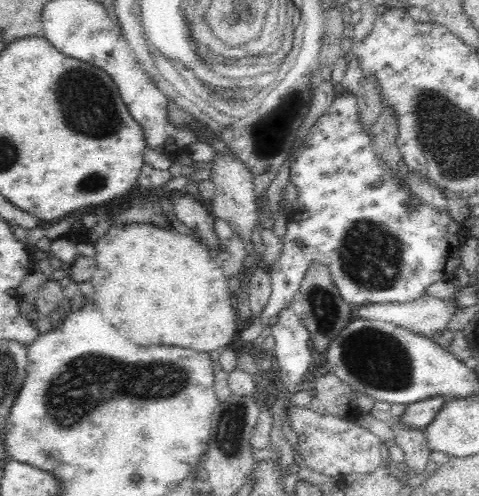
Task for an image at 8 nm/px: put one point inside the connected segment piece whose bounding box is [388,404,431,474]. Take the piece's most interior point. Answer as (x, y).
(413, 442)

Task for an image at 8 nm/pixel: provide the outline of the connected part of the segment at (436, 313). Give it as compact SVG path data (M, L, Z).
M428 294L402 304L364 304L354 307L354 317L380 320L426 337L448 328L458 305L442 304Z

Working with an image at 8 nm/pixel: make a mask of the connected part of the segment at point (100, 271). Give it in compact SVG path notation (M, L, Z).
M152 223L124 226L124 228L122 228L122 230L118 230L118 232L116 232L116 230L112 232L112 228L114 228L114 226L110 227L110 232L106 232L106 234L104 234L104 236L102 236L102 238L97 240L97 242L94 244L96 249L96 256L94 258L96 261L97 272L90 281L93 285L92 302L96 303L96 306L100 308L104 318L106 318L106 320L110 320L110 322L112 322L112 324L114 324L118 330L122 330L122 332L124 332L128 338L132 338L132 340L134 340L136 344L140 344L140 346L150 346L150 344L162 344L162 346L184 346L184 348L192 348L192 350L196 350L196 352L206 352L212 355L215 355L220 349L229 348L232 342L236 340L241 324L239 322L239 315L235 307L234 294L228 289L227 279L224 277L223 270L220 266L220 261L218 261L214 255L210 253L210 251L208 251L208 249L206 249L198 240L194 239L192 235L179 234L175 230L169 230L168 228L156 226Z

